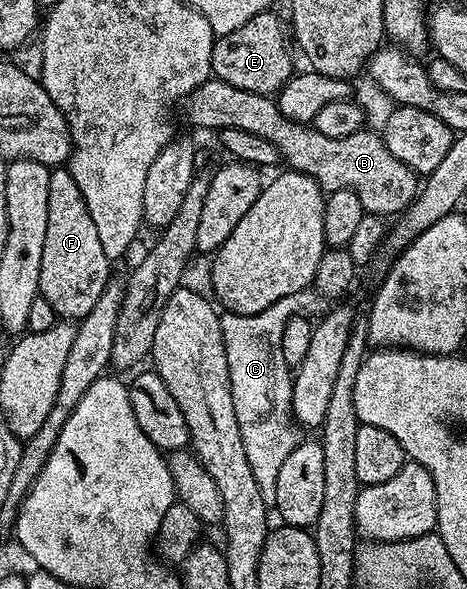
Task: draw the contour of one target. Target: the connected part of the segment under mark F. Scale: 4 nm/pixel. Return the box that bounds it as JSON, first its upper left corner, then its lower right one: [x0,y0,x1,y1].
[39,169,111,320]

